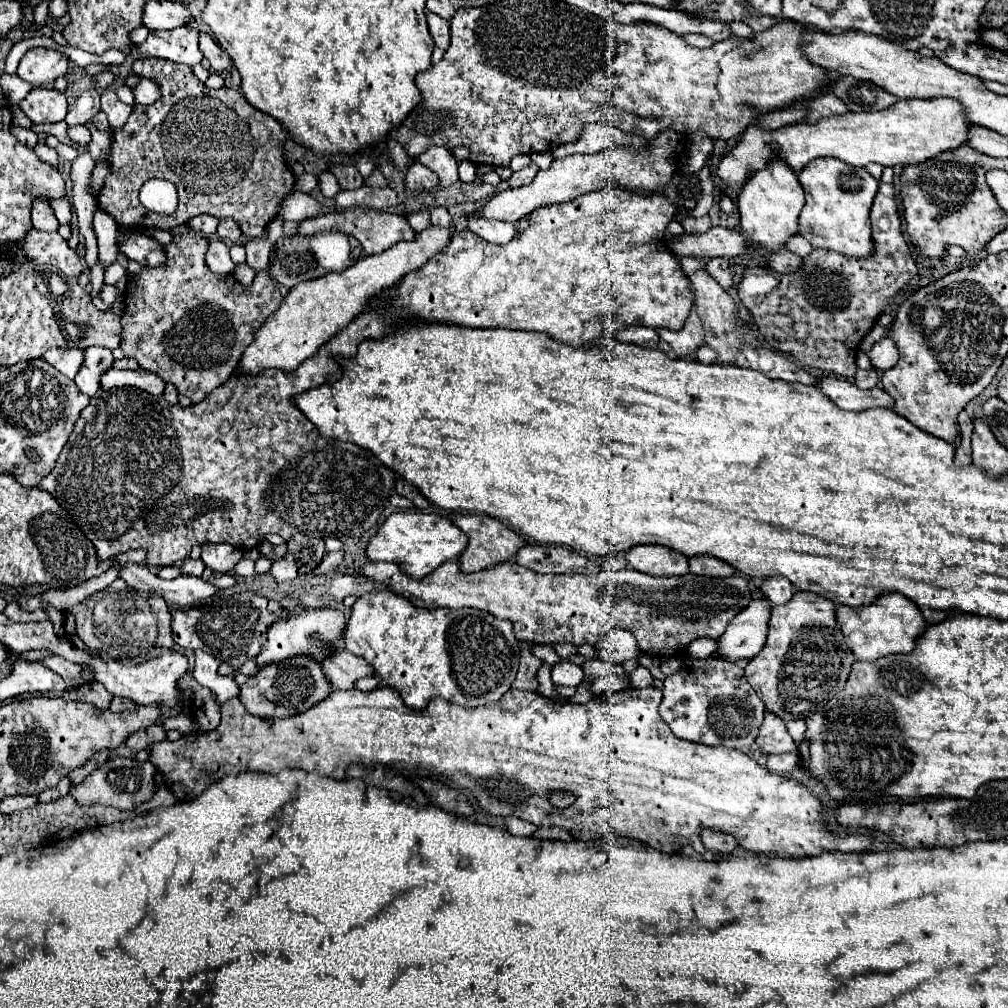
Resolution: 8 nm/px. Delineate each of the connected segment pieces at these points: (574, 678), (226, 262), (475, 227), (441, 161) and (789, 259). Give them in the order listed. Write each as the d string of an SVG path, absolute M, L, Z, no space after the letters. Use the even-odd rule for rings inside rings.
M561 661L561 663L553 665L551 679L553 679L555 685L571 685L571 687L577 687L577 685L583 683L585 673L583 673L583 669L579 665L569 663L569 661Z
M211 241L207 251L207 265L215 275L229 275L233 273L235 265L229 257L229 247L223 241Z
M469 217L469 229L491 243L509 243L515 237L515 225L503 221L487 221L481 217Z
M429 147L423 155L417 157L417 161L437 173L441 187L449 187L459 179L457 161L449 151L445 151L445 147Z
M781 249L779 253L773 253L773 257L769 261L771 261L769 267L773 271L777 271L777 273L795 273L801 267L801 257L791 253L791 251L787 251L787 249L785 251Z

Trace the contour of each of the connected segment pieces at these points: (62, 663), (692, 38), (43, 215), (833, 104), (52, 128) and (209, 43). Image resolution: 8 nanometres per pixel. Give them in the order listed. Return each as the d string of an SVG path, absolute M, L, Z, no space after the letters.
M51 655L51 657L43 657L39 663L43 663L45 667L49 667L51 671L59 673L67 683L69 683L69 689L71 687L77 687L79 685L79 677L77 673L81 671L81 667L77 663L71 663L59 655Z
M687 35L685 43L691 45L691 47L697 47L697 49L705 49L705 47L713 45L713 41L709 37L705 37L705 35Z
M35 199L33 201L31 219L33 219L33 227L37 227L37 231L51 231L53 233L59 227L51 205L47 201L43 201L43 199Z
M825 93L821 97L815 97L815 99L807 101L805 121L807 123L817 123L821 117L839 115L839 113L845 113L845 111L847 111L847 107L833 93Z
M61 121L54 124L32 124L31 129L35 133L46 133L46 134L52 134L57 137L59 142L69 145L70 147L76 149L77 143L72 140L67 133L68 126L65 121Z
M201 33L201 37L199 37L199 49L209 59L211 69L215 73L221 75L221 73L225 73L231 67L231 57L227 55L227 51L215 39L211 39L207 33Z

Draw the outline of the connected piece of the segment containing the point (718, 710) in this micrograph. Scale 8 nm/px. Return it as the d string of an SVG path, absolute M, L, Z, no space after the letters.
M721 657L687 661L689 663L683 665L677 673L665 677L663 701L659 705L661 719L679 739L747 751L757 739L765 705L753 687L749 687L743 669Z

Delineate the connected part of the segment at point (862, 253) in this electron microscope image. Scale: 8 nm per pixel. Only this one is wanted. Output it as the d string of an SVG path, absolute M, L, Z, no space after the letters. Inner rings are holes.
M829 157L813 159L799 173L799 183L807 199L799 215L799 235L803 235L813 247L831 249L847 257L867 259L873 255L875 245L871 239L869 213L877 193L877 181L867 173L867 169Z

